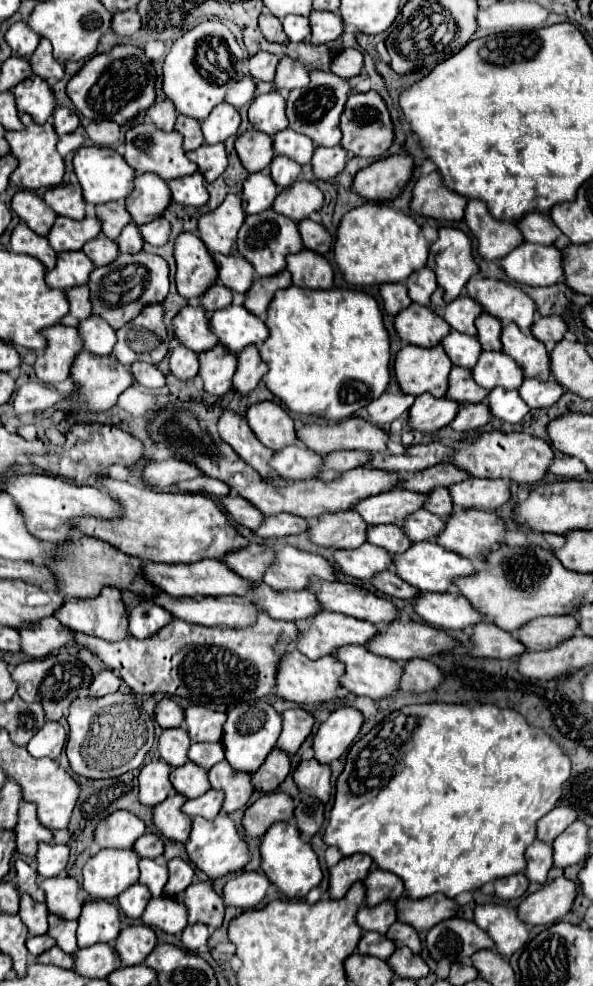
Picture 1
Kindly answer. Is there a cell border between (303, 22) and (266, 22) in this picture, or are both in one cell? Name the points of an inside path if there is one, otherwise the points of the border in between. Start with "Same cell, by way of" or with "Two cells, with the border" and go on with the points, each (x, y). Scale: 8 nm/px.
Two cells, with the border (281, 20), (281, 23), (283, 24), (283, 31), (285, 31), (286, 36), (289, 38), (289, 42)

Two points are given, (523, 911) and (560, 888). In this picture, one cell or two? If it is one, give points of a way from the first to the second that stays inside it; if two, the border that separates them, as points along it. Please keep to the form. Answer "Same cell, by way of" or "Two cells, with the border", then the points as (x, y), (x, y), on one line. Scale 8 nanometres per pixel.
Same cell, by way of (541, 894)

